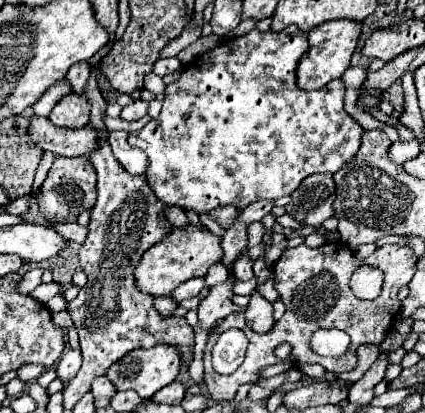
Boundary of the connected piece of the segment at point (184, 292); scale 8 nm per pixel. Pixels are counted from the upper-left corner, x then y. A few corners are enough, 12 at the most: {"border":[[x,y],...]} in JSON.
{"border":[[203,278],[183,282],[171,292],[179,304],[185,298],[197,296],[205,286]]}

